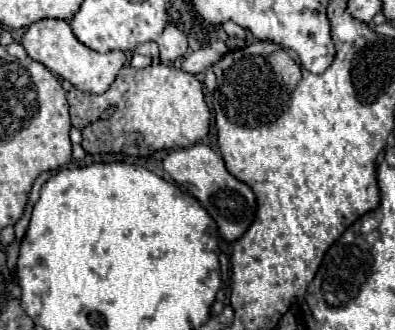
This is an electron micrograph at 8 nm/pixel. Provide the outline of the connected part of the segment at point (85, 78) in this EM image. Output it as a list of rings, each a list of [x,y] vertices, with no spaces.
[[[39,20],[39,22],[33,22],[27,28],[21,44],[25,46],[27,54],[33,60],[45,64],[55,76],[59,76],[63,80],[69,80],[75,88],[79,88],[83,92],[91,92],[91,94],[107,92],[107,88],[111,86],[115,76],[119,74],[119,70],[127,62],[127,56],[121,50],[101,54],[101,52],[95,52],[95,50],[83,46],[73,36],[71,26],[69,26],[67,20]]]

